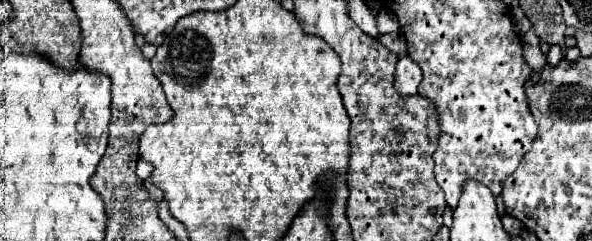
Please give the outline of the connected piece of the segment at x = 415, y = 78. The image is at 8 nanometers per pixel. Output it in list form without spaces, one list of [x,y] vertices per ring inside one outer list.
[[[407,55],[401,57],[395,67],[395,81],[393,81],[395,91],[399,95],[415,95],[419,83],[421,83],[421,69],[417,67],[417,63],[413,63],[413,59],[409,59]]]

